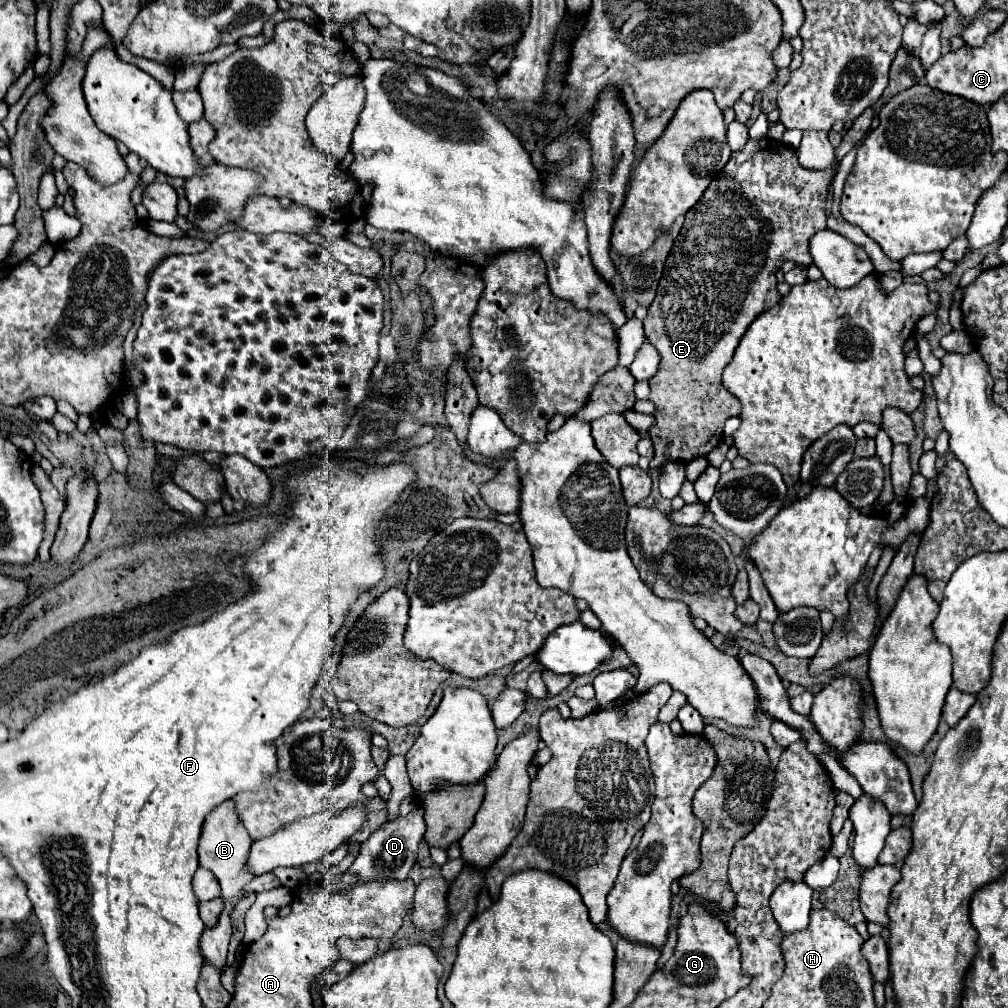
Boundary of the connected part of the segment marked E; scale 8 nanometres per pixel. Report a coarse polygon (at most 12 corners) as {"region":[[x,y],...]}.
{"region":[[749,140],[643,320],[655,458],[707,456],[749,324],[813,262],[831,168]]}

